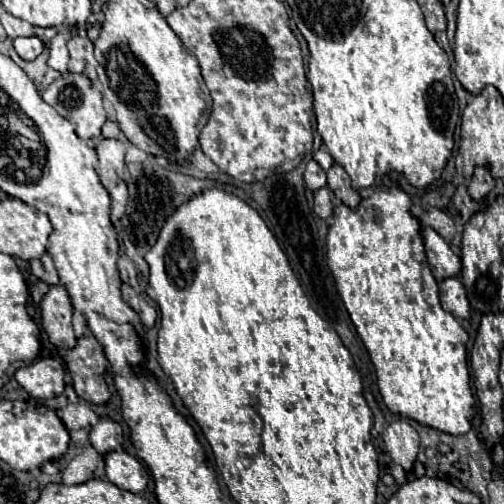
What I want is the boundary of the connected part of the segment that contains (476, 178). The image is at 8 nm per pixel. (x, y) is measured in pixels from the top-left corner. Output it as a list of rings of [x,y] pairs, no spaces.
[[[478,167],[478,169],[474,169],[474,175],[472,175],[470,183],[468,183],[468,193],[470,193],[472,199],[480,201],[480,199],[484,199],[484,197],[488,195],[488,191],[494,189],[494,185],[496,185],[496,183],[494,183],[494,179],[490,177],[490,173],[488,173],[486,169]]]

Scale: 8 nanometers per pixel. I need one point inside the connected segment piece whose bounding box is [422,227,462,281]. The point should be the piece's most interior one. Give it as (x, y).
(443, 261)

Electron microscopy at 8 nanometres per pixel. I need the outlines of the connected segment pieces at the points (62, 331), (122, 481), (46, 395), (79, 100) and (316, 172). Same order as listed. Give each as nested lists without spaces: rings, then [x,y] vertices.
[[[50,285],[50,291],[40,301],[42,325],[54,347],[70,349],[76,345],[72,329],[72,303],[64,285]]]
[[[112,451],[104,457],[104,461],[106,461],[106,477],[118,489],[130,493],[142,493],[146,489],[148,471],[136,457],[128,455],[126,451]]]
[[[52,357],[18,369],[14,377],[34,399],[54,399],[64,391],[64,367]]]
[[[64,73],[62,77],[54,79],[44,91],[42,99],[52,105],[62,117],[76,123],[76,135],[80,139],[96,139],[100,137],[100,129],[106,121],[106,111],[102,107],[102,93],[92,85],[92,81],[86,75],[76,73]]]
[[[312,159],[312,161],[308,161],[308,165],[304,169],[304,181],[306,181],[308,189],[318,191],[326,185],[326,171]]]

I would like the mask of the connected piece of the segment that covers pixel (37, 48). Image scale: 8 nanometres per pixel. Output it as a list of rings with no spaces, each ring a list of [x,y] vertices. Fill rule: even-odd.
[[[18,37],[18,39],[14,39],[14,49],[18,51],[18,55],[22,59],[32,61],[42,53],[44,45],[42,45],[42,41],[38,37]]]

